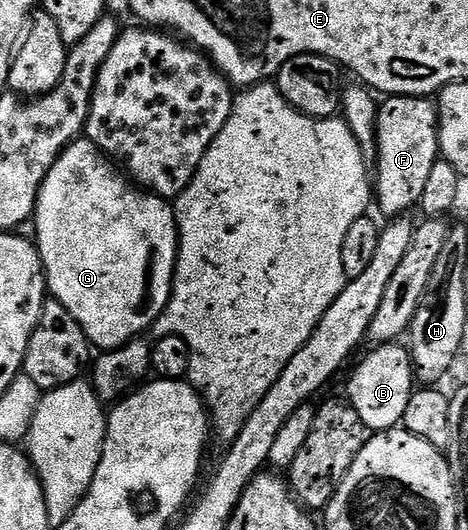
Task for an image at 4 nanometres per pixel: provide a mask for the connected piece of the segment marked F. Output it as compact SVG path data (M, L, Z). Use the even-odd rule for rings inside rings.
M387 96L379 102L375 129L379 160L373 170L373 198L387 216L403 216L415 210L425 189L425 180L435 162L440 161L439 107L430 97Z

